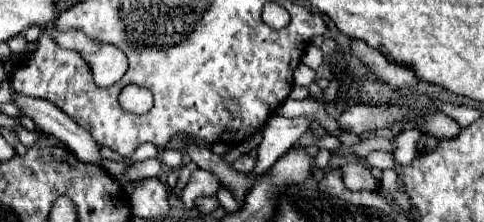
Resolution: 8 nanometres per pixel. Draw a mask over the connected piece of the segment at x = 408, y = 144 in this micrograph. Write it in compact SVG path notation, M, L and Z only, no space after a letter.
M413 128L413 130L405 130L399 136L395 136L395 144L397 144L395 160L401 166L413 162L413 158L415 158L415 142L419 140L421 135L422 133L419 128Z

